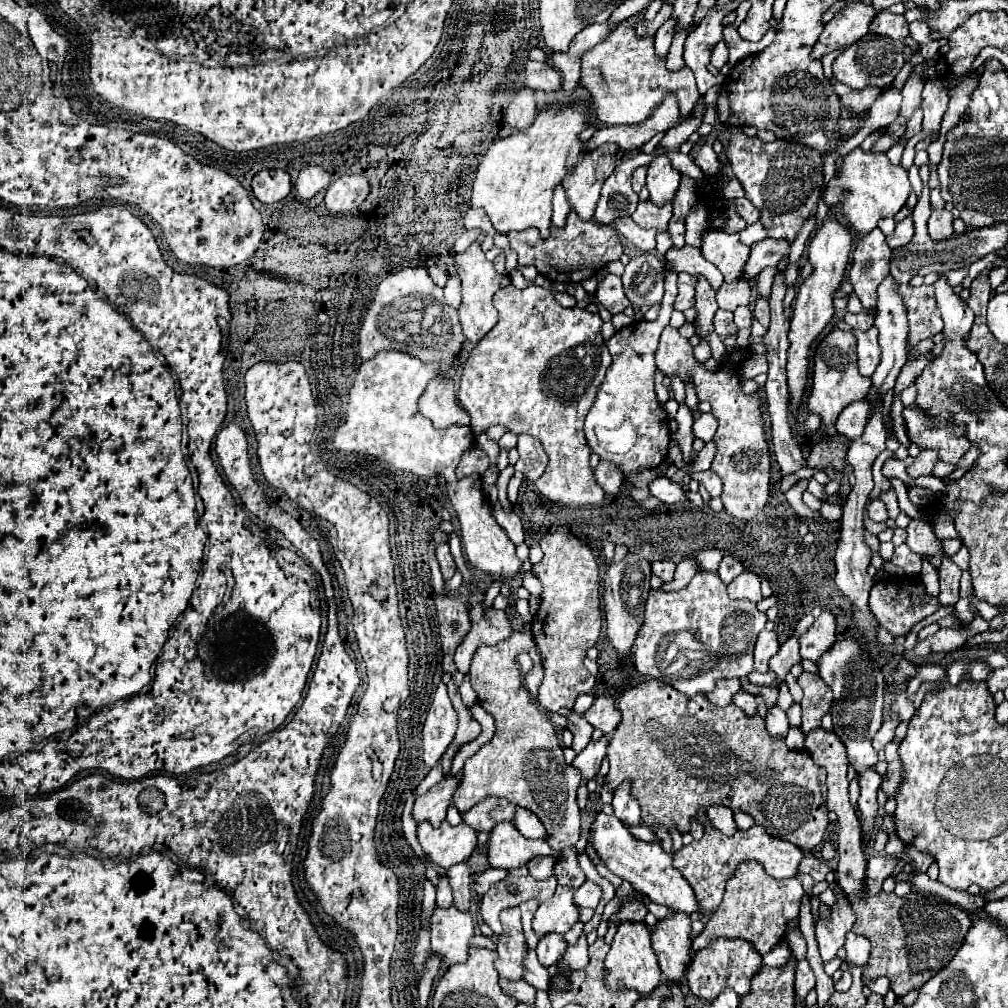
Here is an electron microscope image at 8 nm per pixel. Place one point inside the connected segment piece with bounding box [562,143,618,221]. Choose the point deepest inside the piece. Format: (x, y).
(583, 185)

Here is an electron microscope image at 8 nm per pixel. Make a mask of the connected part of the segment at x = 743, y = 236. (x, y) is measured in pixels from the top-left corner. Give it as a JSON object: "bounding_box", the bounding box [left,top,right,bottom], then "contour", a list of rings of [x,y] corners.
{"bounding_box":[740,221,766,245],"contour":[[[760,221],[748,225],[744,231],[740,231],[740,241],[746,243],[746,245],[754,245],[756,241],[760,241],[760,239],[764,239],[764,237],[766,237],[766,229],[762,227]]]}

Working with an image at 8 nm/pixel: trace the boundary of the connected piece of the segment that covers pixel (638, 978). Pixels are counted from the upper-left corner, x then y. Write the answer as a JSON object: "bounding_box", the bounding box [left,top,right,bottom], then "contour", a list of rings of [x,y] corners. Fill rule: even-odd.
{"bounding_box":[604,921,662,995],"contour":[[[622,921],[618,925],[604,965],[608,969],[608,983],[612,989],[616,989],[618,983],[624,983],[624,987],[636,989],[640,995],[646,995],[662,981],[658,957],[652,949],[652,929],[644,921]]]}

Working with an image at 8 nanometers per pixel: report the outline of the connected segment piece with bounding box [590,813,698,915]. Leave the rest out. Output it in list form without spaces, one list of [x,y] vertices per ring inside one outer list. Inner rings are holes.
[[[598,813],[590,827],[590,843],[612,873],[616,873],[622,879],[628,879],[634,885],[634,889],[648,895],[650,901],[672,905],[674,909],[684,911],[688,915],[698,911],[692,887],[672,865],[672,853],[666,853],[658,843],[646,843],[636,839],[618,817]]]

